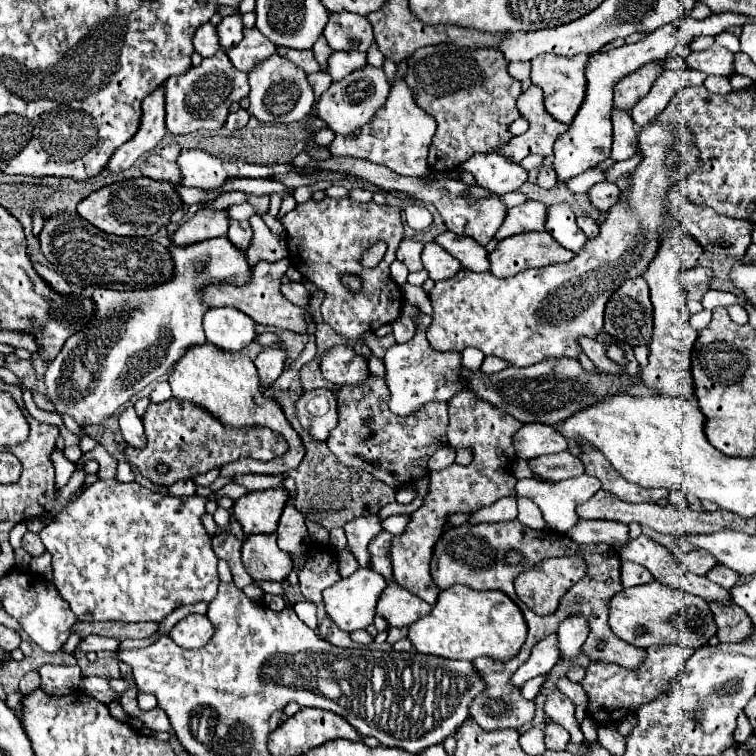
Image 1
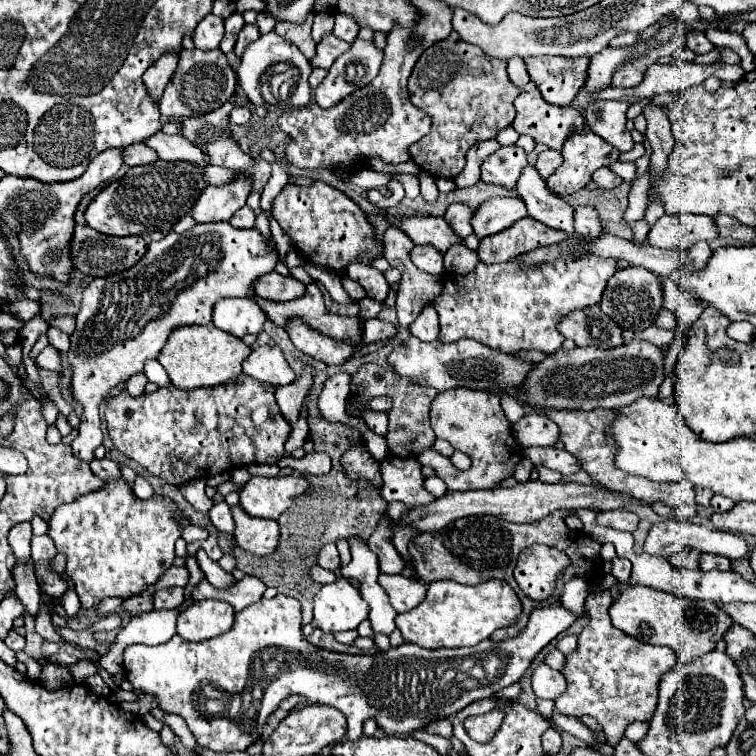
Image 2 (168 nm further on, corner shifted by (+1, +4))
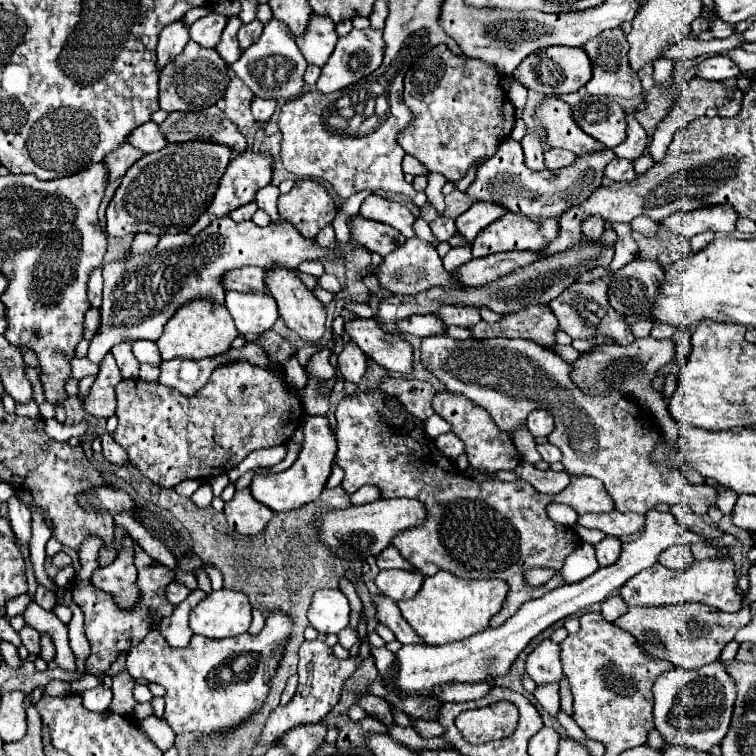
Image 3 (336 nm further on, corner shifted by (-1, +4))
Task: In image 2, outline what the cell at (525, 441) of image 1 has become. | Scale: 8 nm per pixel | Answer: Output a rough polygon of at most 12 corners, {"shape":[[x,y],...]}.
{"shape":[[545,413],[511,427],[521,447],[553,447],[559,427]]}

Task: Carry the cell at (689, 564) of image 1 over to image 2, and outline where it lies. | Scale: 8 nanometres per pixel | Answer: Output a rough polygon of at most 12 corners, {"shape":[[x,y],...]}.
{"shape":[[689,547],[673,555],[673,567],[697,569],[699,551]]}

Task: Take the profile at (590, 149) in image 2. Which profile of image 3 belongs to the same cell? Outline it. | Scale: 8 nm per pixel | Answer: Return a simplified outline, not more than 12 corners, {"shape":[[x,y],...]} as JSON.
{"shape":[[507,137],[465,195],[559,217],[603,183],[611,149],[529,171]]}

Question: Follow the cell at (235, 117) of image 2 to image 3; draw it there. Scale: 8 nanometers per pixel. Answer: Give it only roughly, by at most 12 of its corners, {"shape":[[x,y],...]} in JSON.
{"shape":[[275,99],[251,103],[251,113],[259,123],[271,119]]}

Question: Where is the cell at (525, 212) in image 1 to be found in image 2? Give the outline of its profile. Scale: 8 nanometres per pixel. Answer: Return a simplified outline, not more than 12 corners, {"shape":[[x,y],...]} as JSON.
{"shape":[[493,197],[479,205],[473,233],[483,239],[523,217],[521,197]]}

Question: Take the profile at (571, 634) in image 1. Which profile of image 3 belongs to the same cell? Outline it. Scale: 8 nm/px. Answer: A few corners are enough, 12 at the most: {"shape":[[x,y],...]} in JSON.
{"shape":[[583,543],[565,559],[565,583],[599,569],[593,545]]}

